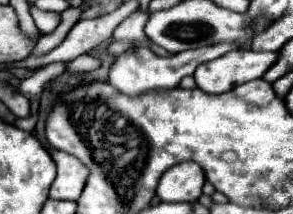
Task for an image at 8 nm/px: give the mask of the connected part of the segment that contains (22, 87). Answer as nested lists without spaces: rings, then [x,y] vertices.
[[[56,62],[39,69],[32,76],[21,80],[16,90],[27,98],[40,99],[45,84],[65,71],[64,64],[64,62]]]

